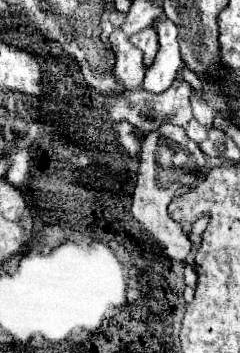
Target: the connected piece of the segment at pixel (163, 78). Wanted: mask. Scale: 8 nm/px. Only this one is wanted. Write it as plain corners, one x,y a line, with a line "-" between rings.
164,20
160,24
158,40
160,40
160,50
154,58
154,64
146,70
144,84
142,84
142,90
154,94
168,90
178,70
184,66
178,48
178,28
170,20

